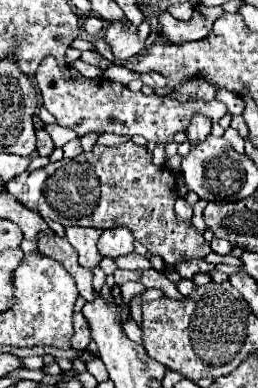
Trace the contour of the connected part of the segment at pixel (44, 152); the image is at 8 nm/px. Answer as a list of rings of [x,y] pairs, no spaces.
[[[37,130],[37,152],[39,152],[39,156],[49,156],[53,152],[53,148],[55,148],[55,144],[53,144],[49,132]]]

